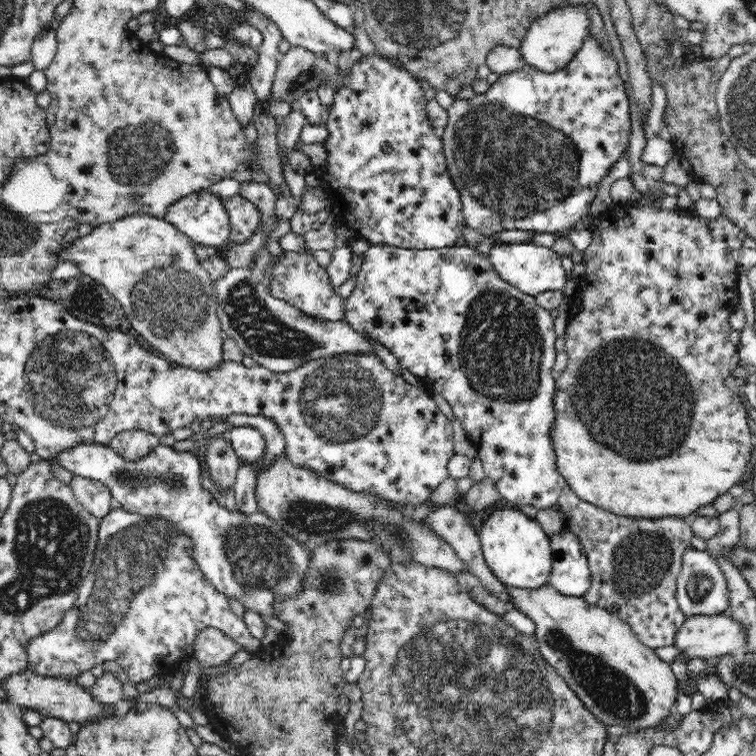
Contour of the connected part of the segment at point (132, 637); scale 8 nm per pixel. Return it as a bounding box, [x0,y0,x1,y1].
[26,507,261,684]

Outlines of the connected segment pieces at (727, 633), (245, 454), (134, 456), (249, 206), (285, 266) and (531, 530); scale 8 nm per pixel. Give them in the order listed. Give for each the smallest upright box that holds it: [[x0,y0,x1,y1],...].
[[674,612,746,661],[228,426,266,464],[108,430,159,461],[217,194,261,248],[270,250,345,322],[479,505,553,589]]

